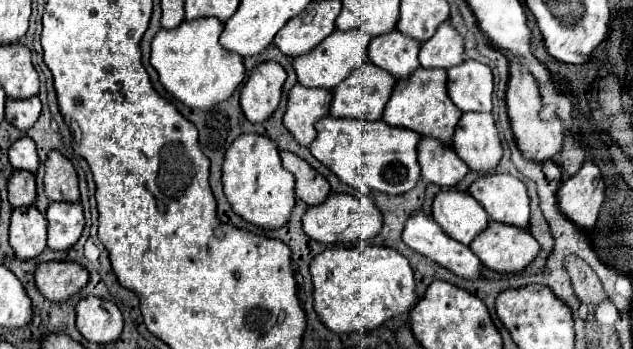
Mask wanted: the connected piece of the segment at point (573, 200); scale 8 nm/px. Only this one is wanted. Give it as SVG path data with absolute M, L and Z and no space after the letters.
M586 161L574 177L560 185L558 207L567 219L576 223L576 227L588 231L598 219L604 201L604 189L606 185L600 169L592 161Z

